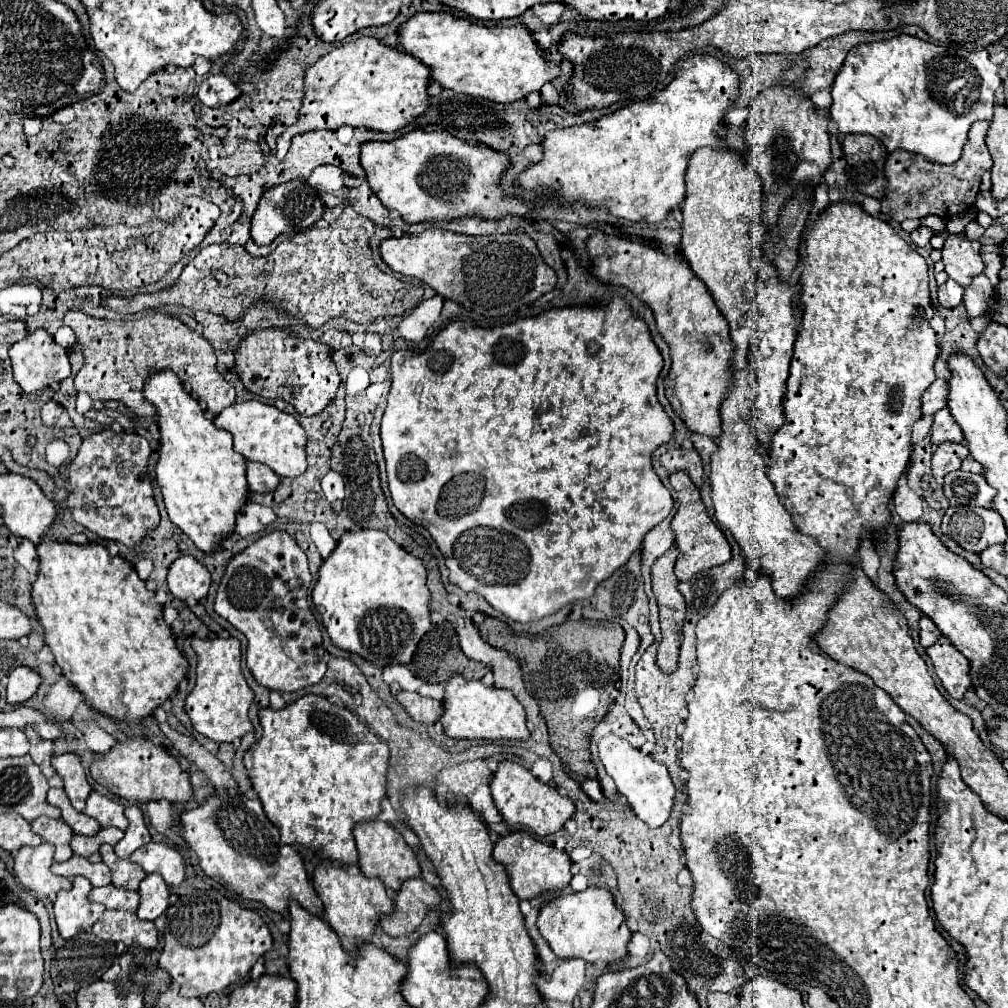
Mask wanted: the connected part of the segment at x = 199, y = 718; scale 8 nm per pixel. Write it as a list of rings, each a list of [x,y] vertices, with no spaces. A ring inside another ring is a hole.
[[[192,638],[192,648],[198,654],[196,686],[186,698],[186,712],[196,732],[214,742],[234,742],[252,732],[248,708],[254,700],[254,692],[248,688],[240,670],[240,640],[236,638]]]

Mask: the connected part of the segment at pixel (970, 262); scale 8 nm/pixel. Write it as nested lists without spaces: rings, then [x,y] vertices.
[[[950,234],[942,248],[944,272],[962,286],[968,286],[970,280],[984,270],[980,258],[980,242],[968,240],[962,234]]]

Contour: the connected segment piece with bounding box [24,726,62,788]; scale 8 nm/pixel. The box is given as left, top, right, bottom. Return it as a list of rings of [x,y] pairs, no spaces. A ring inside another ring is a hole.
[[[26,726],[26,736],[30,740],[30,756],[32,760],[40,766],[42,774],[48,778],[50,786],[62,786],[62,778],[58,776],[58,772],[52,768],[50,764],[50,758],[52,758],[52,752],[54,752],[54,742],[52,740],[42,740],[40,734],[32,728],[32,726]]]

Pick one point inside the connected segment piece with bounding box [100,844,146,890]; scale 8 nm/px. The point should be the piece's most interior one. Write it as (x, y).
(125, 874)

